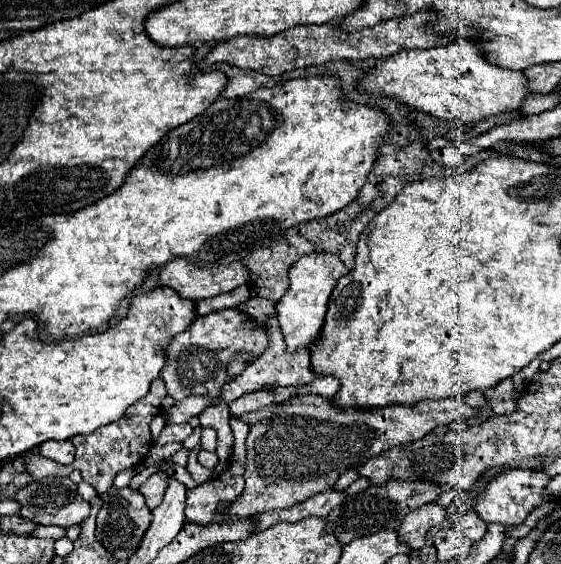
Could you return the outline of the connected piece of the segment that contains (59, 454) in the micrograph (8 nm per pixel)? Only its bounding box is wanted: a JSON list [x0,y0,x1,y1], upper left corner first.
[39,440,73,464]

